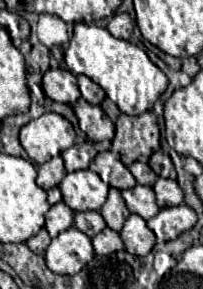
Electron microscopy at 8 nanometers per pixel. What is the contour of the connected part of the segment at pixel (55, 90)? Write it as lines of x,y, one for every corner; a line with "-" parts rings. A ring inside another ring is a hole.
49,69
43,75
43,91
53,101
67,105
73,105
81,97
77,87
77,77
67,69

